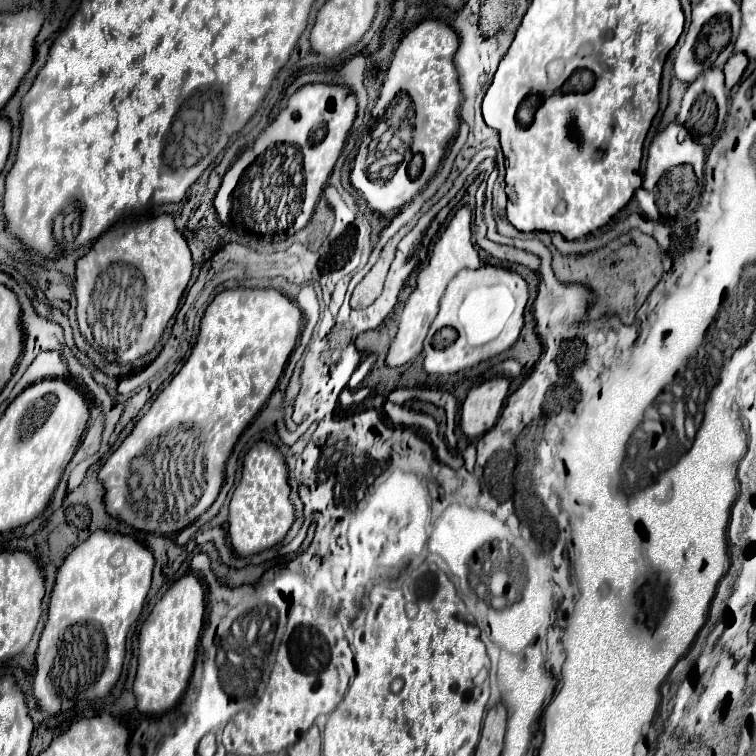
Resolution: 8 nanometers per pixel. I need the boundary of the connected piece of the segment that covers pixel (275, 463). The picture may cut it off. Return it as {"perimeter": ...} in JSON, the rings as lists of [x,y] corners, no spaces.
{"perimeter":[[[258,441],[244,457],[242,479],[230,501],[228,539],[236,555],[250,557],[284,541],[294,523],[294,507],[290,501],[288,469],[282,453],[268,441]]]}

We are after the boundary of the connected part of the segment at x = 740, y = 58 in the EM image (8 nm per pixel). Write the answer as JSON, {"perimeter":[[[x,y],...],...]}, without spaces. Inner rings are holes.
{"perimeter":[[[734,53],[732,59],[728,59],[728,63],[724,67],[724,73],[726,73],[726,89],[732,89],[740,81],[746,65],[748,65],[748,57],[744,53]]]}

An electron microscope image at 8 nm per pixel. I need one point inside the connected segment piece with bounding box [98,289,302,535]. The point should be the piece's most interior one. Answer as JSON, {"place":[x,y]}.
{"place":[246,336]}

